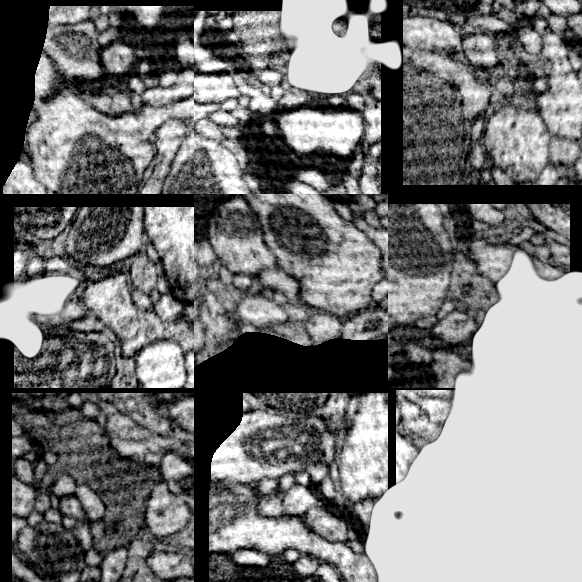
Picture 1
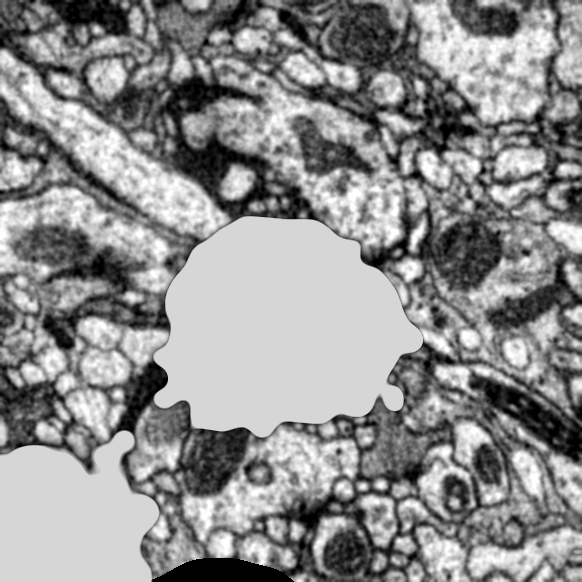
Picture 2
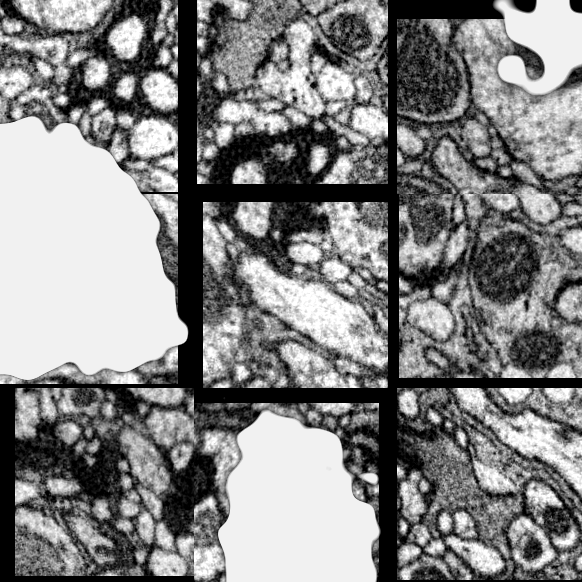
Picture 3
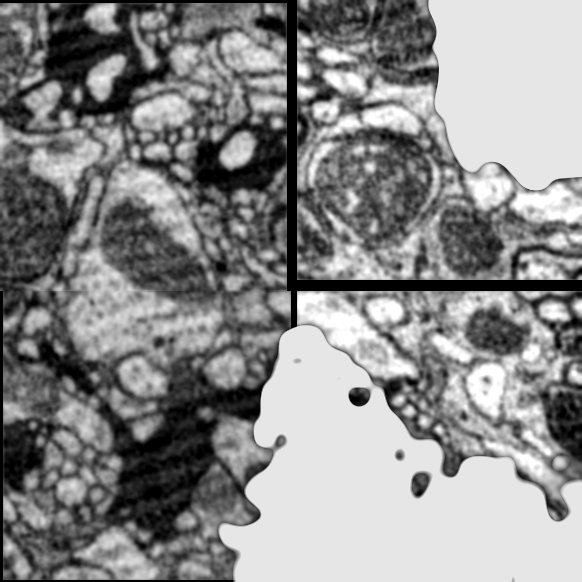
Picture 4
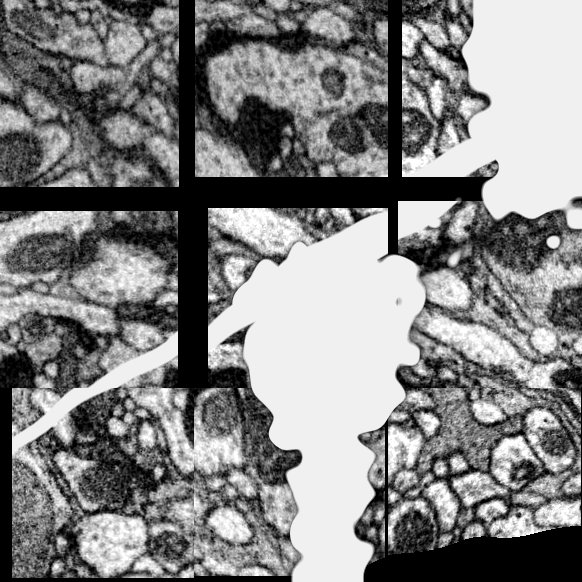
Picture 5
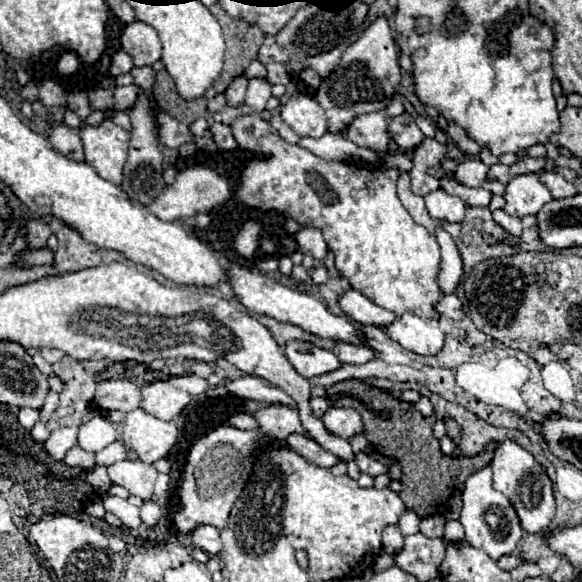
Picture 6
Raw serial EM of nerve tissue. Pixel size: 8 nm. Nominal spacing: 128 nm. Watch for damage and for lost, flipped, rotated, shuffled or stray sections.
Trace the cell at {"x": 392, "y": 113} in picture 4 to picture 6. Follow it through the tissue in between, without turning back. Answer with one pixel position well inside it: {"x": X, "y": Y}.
{"x": 305, "y": 116}

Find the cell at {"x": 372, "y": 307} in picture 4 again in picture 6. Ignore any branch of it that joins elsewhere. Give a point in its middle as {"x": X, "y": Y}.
{"x": 422, "y": 336}

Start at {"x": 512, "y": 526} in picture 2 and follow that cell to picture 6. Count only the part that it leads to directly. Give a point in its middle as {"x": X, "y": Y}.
{"x": 566, "y": 572}

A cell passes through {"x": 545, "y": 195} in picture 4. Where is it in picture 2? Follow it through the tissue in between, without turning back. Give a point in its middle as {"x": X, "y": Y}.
{"x": 469, "y": 168}

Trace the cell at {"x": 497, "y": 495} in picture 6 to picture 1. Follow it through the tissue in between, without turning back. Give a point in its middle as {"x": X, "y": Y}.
{"x": 166, "y": 516}

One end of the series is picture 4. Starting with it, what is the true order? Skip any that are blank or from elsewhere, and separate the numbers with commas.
4, 1, 3, 5, 2, 6

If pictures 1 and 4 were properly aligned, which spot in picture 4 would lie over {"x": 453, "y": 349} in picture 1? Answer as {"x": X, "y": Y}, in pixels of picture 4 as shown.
{"x": 224, "y": 393}

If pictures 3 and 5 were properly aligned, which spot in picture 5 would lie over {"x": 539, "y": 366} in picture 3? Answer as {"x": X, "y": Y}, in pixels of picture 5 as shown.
{"x": 563, "y": 327}

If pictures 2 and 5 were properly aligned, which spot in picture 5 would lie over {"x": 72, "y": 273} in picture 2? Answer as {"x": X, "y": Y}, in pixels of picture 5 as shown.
{"x": 93, "y": 276}

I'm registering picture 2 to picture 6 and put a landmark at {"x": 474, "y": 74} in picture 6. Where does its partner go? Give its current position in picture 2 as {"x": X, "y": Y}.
{"x": 471, "y": 40}

